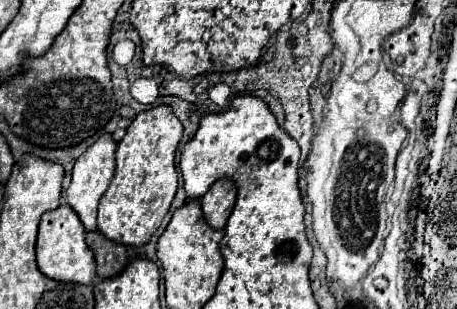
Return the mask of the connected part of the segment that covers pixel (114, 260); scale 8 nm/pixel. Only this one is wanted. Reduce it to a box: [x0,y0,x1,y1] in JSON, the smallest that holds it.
[87,231,129,279]

